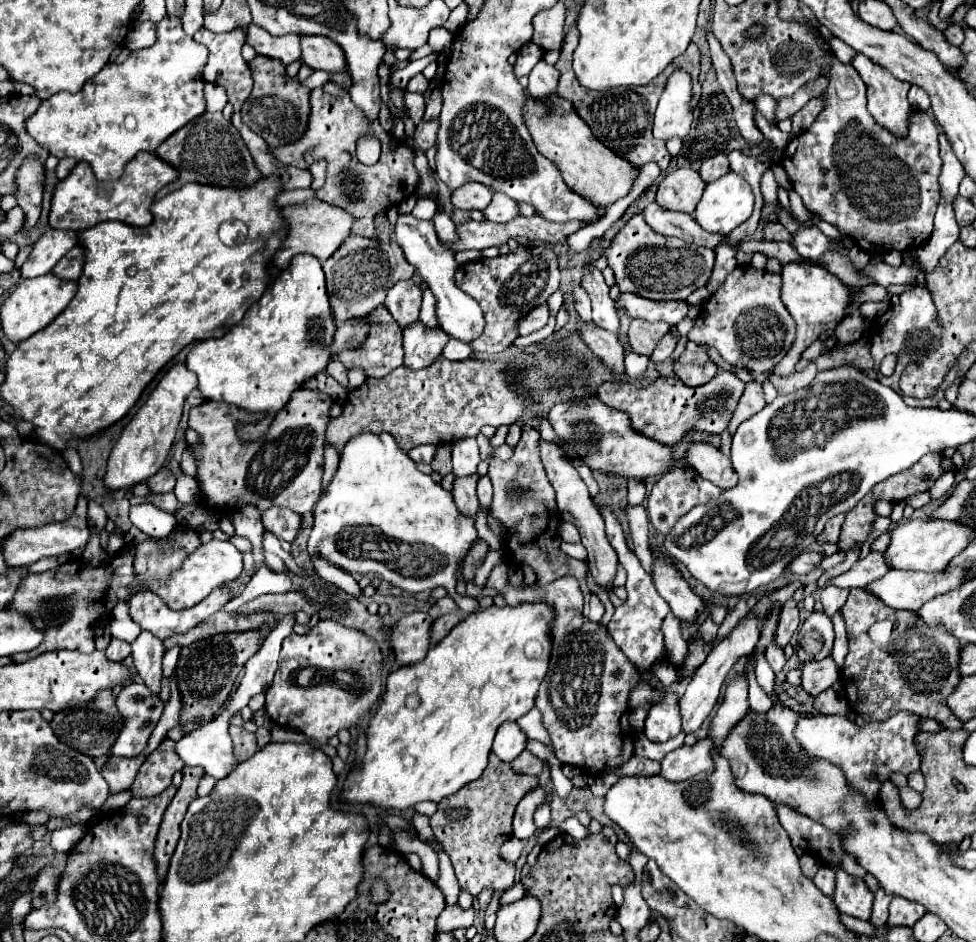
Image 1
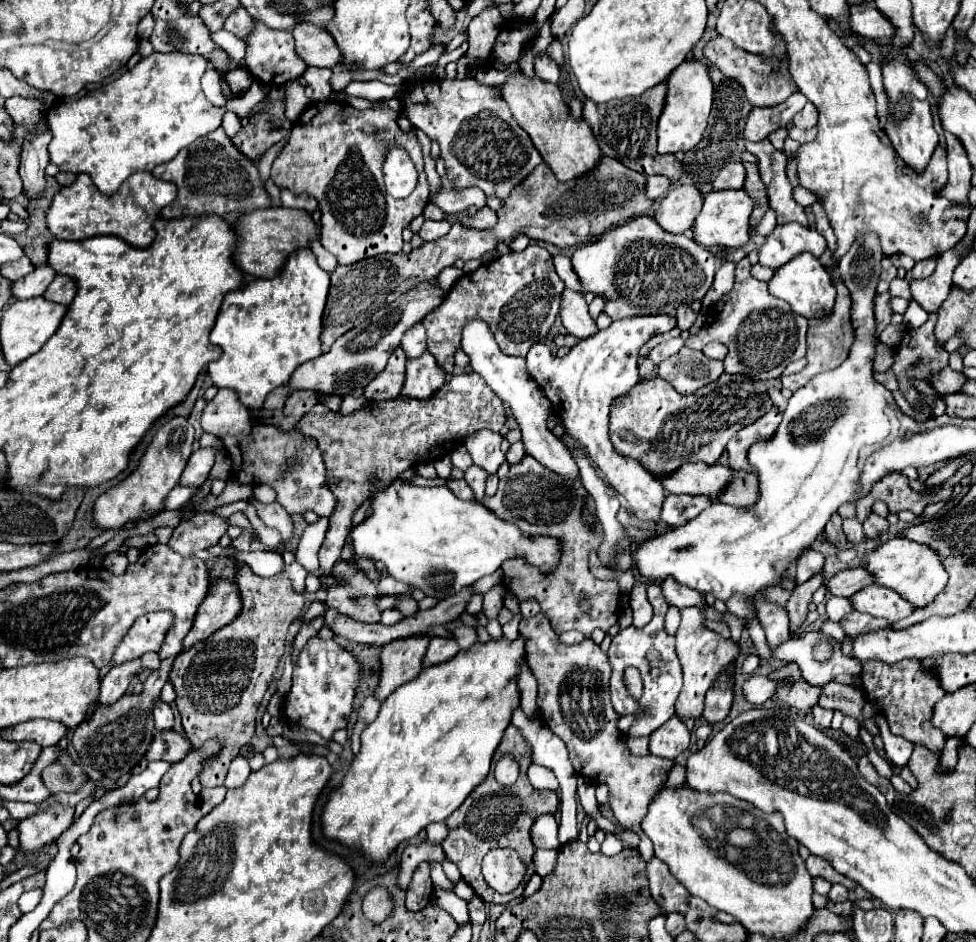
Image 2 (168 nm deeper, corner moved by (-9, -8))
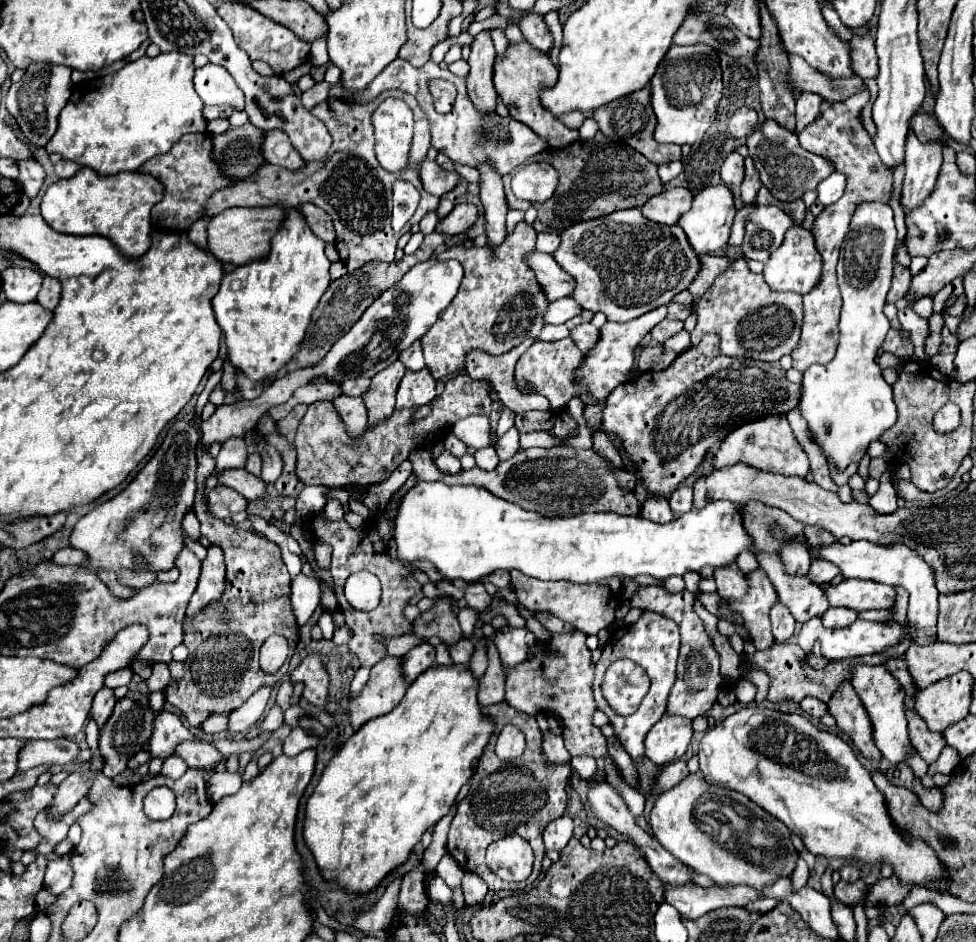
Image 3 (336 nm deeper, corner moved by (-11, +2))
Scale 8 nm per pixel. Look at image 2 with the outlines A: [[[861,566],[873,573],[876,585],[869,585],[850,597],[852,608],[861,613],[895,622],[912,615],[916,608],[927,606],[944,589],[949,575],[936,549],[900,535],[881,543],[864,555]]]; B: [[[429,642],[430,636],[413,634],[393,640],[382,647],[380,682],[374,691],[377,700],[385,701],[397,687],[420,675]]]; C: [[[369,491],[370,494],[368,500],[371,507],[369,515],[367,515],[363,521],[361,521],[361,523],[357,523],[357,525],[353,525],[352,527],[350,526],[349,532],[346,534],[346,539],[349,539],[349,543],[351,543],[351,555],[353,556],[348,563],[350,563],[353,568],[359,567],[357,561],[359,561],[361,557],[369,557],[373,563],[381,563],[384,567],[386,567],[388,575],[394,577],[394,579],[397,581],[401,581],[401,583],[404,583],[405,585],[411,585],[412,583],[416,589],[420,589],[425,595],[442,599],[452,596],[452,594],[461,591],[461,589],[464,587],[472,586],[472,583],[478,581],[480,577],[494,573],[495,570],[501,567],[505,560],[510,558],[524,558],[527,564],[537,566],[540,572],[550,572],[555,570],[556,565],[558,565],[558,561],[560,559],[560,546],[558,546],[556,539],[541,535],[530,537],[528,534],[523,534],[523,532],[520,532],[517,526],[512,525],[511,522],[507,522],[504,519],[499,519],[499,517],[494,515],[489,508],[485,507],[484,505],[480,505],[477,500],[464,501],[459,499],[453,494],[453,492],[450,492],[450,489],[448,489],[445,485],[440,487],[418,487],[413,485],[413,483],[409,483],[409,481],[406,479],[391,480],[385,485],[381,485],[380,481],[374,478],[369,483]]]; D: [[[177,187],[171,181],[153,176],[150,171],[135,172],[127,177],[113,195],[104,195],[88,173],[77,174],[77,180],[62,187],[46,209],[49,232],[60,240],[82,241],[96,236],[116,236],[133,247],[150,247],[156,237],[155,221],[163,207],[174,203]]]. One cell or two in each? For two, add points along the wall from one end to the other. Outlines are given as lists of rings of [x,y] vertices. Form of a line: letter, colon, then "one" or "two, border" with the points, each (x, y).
A: two, border (876, 584), (883, 584), (896, 590), (915, 608)
B: one
C: one
D: one

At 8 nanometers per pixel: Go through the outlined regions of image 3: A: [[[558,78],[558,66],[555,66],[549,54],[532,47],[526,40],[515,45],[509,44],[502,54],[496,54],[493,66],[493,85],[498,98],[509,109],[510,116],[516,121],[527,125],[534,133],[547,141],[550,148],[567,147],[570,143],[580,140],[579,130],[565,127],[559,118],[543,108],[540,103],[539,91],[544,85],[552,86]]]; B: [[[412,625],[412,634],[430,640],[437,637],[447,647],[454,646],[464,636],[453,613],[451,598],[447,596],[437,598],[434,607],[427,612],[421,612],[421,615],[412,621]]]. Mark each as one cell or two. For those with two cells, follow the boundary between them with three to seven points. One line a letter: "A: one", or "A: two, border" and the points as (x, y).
A: one
B: one

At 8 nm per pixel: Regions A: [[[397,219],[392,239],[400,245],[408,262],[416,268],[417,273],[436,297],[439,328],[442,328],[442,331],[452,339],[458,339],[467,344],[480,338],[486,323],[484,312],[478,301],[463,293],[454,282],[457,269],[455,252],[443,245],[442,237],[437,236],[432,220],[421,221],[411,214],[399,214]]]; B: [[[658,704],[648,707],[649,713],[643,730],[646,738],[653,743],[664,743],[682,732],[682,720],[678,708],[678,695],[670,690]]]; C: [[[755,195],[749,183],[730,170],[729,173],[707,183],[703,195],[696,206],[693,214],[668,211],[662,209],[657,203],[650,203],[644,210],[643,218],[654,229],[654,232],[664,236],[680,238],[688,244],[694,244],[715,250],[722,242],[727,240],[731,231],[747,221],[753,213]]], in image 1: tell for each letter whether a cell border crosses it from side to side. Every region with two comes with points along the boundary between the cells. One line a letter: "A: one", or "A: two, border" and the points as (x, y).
A: one
B: one
C: two, border (693, 214), (693, 218), (706, 230), (722, 232), (727, 235)

